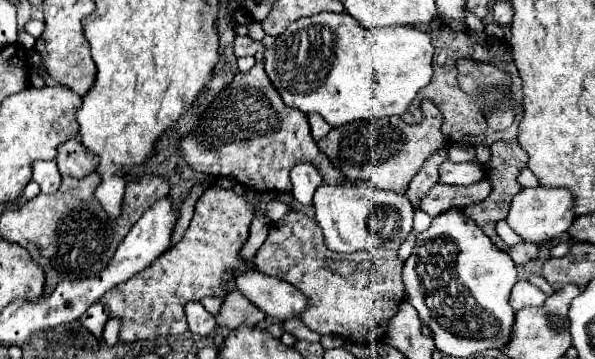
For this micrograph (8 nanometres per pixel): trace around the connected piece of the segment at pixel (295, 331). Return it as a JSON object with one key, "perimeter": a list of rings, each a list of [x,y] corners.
{"perimeter":[[[300,319],[284,321],[284,323],[282,323],[282,329],[284,329],[286,333],[294,335],[298,341],[300,341],[300,339],[310,341],[310,343],[318,343],[318,341],[320,341],[320,335],[318,335],[318,333],[314,333],[314,331],[310,331],[310,329],[300,321]]]}

